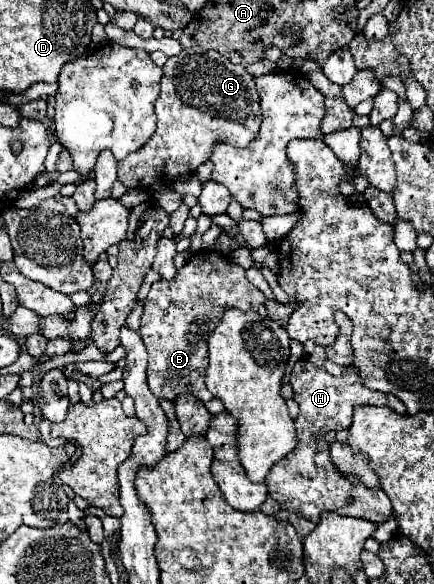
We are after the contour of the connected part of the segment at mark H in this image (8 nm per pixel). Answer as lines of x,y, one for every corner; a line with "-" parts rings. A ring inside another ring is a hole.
299,359
295,363
291,373
291,387
295,393
293,399
299,403
301,409
299,417
295,419
299,443
267,473
265,483
269,487
269,495
281,505
281,509
299,513
301,517
313,523
319,521
319,515
323,511
359,517
373,523
387,521
387,517
393,511
387,495
379,489
367,489
359,479
355,477
347,479
341,471
337,471
337,467
331,463
329,457
329,445
325,441
325,433
349,429
353,419
353,405
385,406
405,415
407,410
403,402
390,393
372,391
363,387
363,380
357,377
357,371
353,367
347,367
347,371
341,377
333,377
323,367
311,365
307,359

